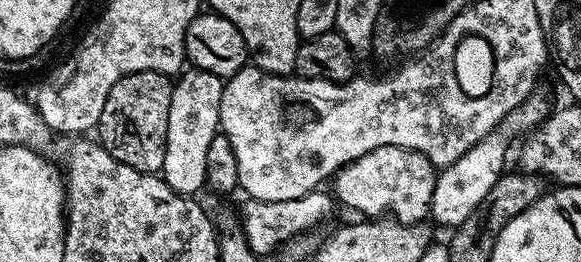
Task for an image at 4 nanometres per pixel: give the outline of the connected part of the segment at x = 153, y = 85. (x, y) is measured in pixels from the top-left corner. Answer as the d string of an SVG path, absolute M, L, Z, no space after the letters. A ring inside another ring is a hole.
M155 71L133 72L111 87L97 128L98 142L112 158L137 171L158 174L165 159L172 78Z

